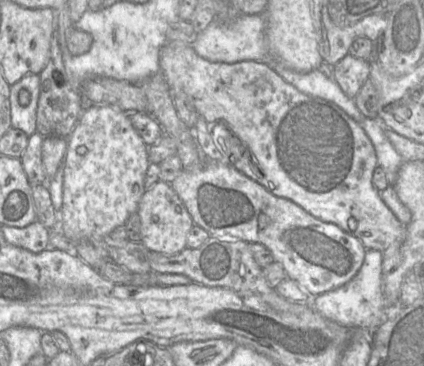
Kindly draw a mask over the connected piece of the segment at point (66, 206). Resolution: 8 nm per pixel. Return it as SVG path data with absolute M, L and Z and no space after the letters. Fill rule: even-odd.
M85 102L79 121L67 138L60 221L63 235L72 245L85 237L104 238L137 212L146 191L149 146L133 128L128 115L118 108Z

